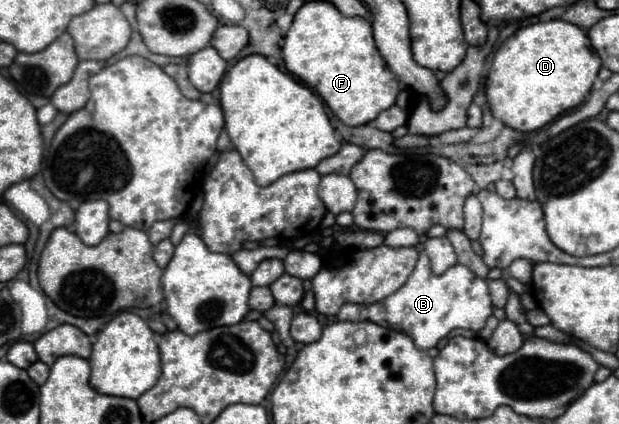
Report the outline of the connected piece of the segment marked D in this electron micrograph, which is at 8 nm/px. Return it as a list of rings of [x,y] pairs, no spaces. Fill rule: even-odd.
[[[549,20],[519,28],[493,54],[485,82],[487,102],[495,118],[519,132],[535,132],[563,112],[579,106],[601,68],[589,36],[565,20]]]

